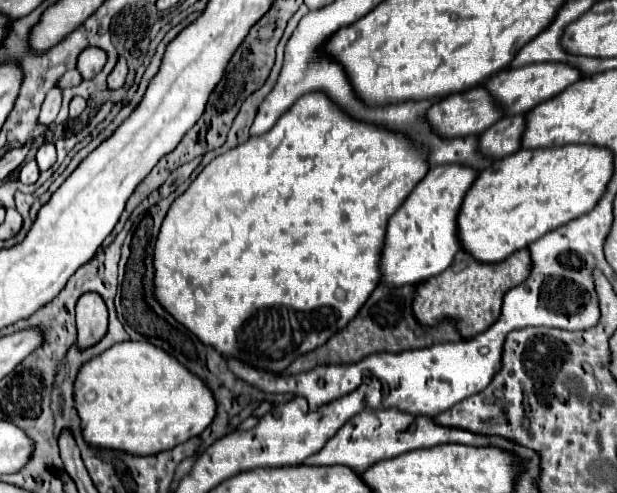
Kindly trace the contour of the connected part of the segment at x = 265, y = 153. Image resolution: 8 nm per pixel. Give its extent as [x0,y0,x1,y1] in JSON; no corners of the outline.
[153,91,431,371]

